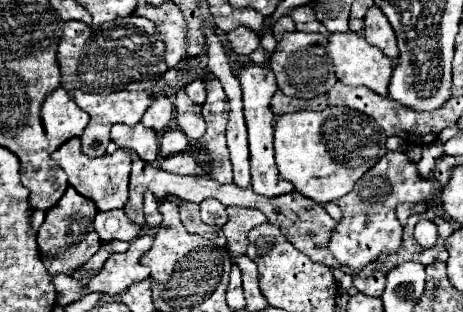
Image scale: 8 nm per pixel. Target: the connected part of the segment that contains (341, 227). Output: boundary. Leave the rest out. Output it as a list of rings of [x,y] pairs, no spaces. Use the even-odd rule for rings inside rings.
[[[382,158],[372,170],[368,170],[366,176],[360,178],[360,184],[356,184],[356,188],[348,196],[344,196],[344,200],[338,200],[344,218],[342,222],[338,222],[330,238],[330,252],[340,264],[360,270],[374,262],[380,254],[396,252],[402,240],[402,228],[396,218],[396,206],[400,202],[432,202],[436,198],[434,184],[418,176],[414,162],[404,160],[398,166],[400,168],[390,166],[388,158]]]

